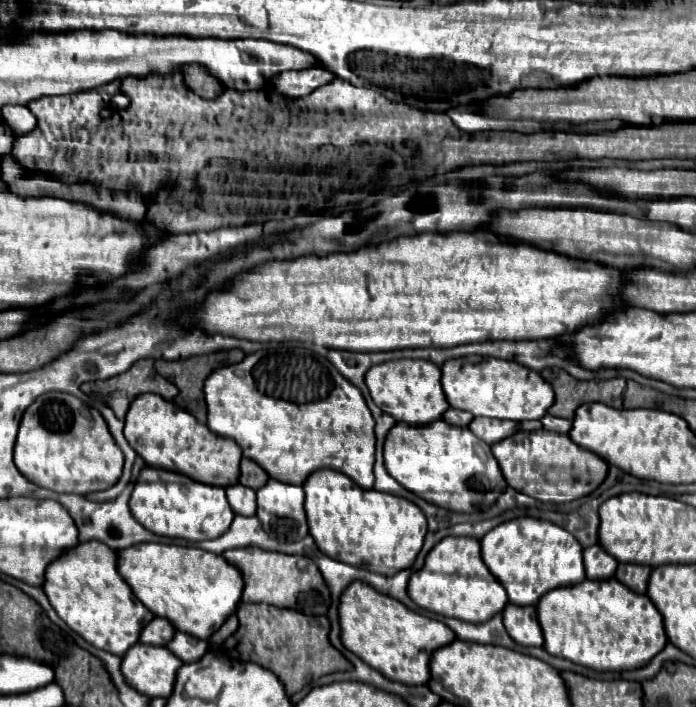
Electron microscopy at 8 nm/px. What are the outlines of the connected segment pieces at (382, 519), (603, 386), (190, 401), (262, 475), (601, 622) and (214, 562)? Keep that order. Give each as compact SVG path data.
M320 469L304 481L308 529L318 549L330 559L390 575L412 567L426 535L426 517L418 505L404 497L364 491L344 473Z
M548 369L552 389L556 393L554 405L548 409L554 417L574 419L574 413L584 403L604 403L614 409L622 409L622 393L626 379L616 377L610 381L576 381L562 369Z
M220 351L204 357L188 357L182 361L156 361L156 371L172 381L178 389L180 395L174 399L174 403L188 413L192 413L200 423L206 423L206 401L204 401L204 391L202 385L206 377L228 363L240 361L244 355L240 351Z
M242 459L242 465L240 465L240 483L244 487L250 487L254 491L258 491L264 483L268 481L268 473L252 459Z
M614 577L606 581L582 581L574 587L560 587L548 591L536 605L538 621L544 633L544 649L554 655L578 663L594 671L626 671L644 667L666 645L662 615L646 595L636 595Z
M140 543L128 549L118 551L118 573L130 585L132 593L154 613L160 617L168 617L176 631L184 631L188 635L196 635L200 639L208 639L230 613L236 611L242 595L242 575L236 567L226 563L220 555L194 549L194 547L176 547L176 545L160 545L160 543Z

